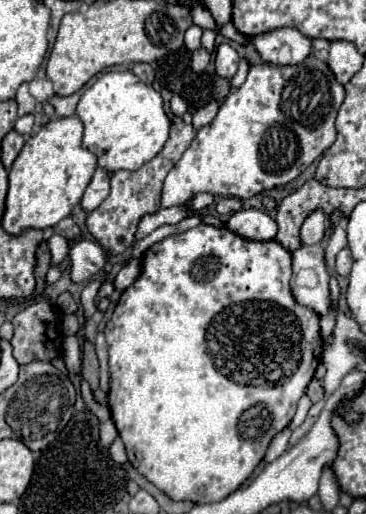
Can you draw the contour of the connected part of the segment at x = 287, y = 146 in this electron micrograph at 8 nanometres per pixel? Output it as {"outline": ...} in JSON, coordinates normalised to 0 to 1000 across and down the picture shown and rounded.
{"outline":[[[844,109],[817,128],[784,128],[784,140],[773,128],[686,128],[669,163],[609,195],[587,233],[566,249],[538,253],[522,284],[456,339],[440,401],[495,401],[544,374],[675,389],[719,370],[801,354],[866,304],[877,304],[915,276],[915,226],[937,191],[937,167],[915,156],[899,128],[861,109]]]}

